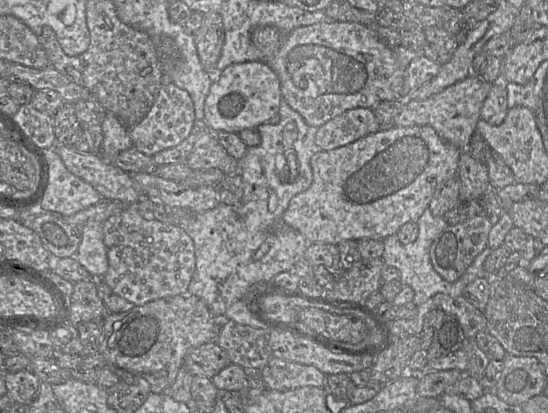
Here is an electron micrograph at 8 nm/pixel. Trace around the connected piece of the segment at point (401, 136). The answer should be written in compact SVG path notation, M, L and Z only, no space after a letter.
M427 125L412 127L382 127L373 134L329 151L312 156L313 181L310 187L295 195L282 215L282 222L300 232L312 244L338 245L345 240L364 238L383 240L396 234L408 222L417 222L428 208L440 184L454 177L462 150L441 139Z

